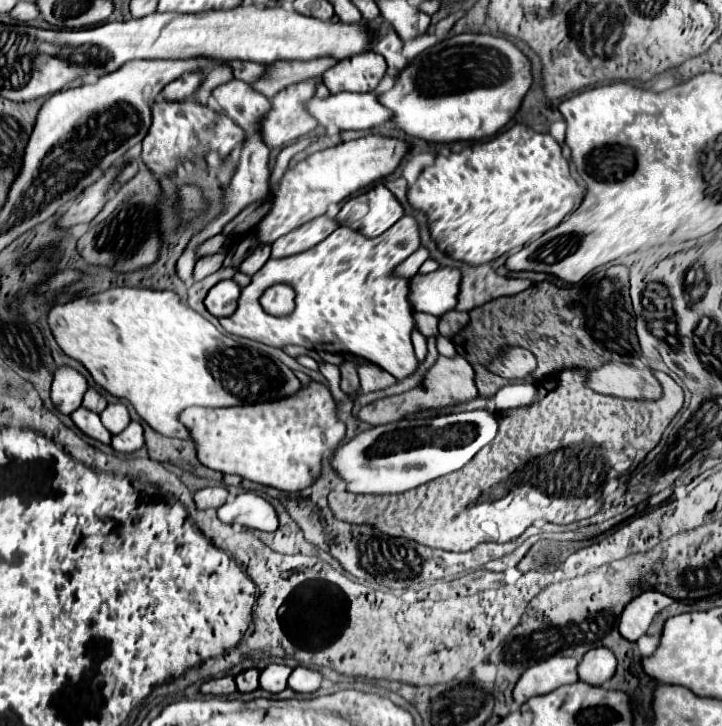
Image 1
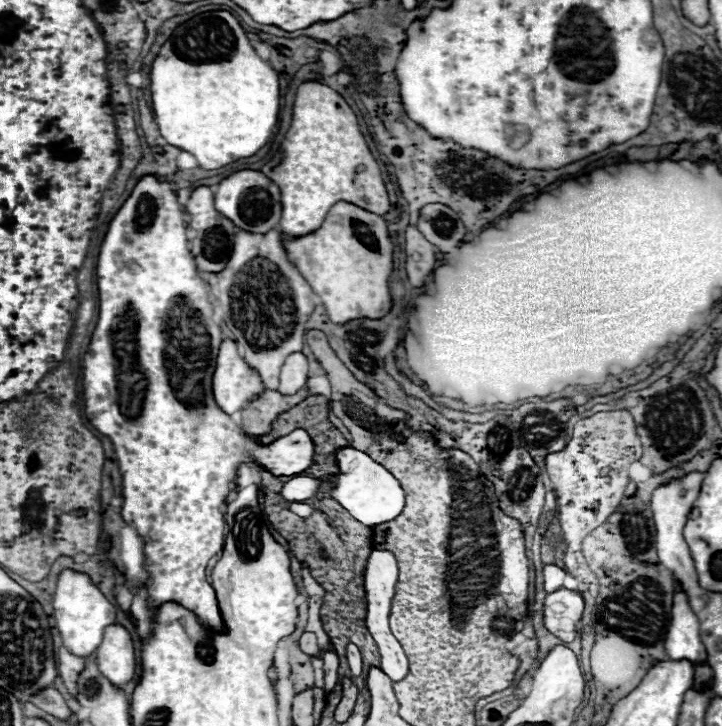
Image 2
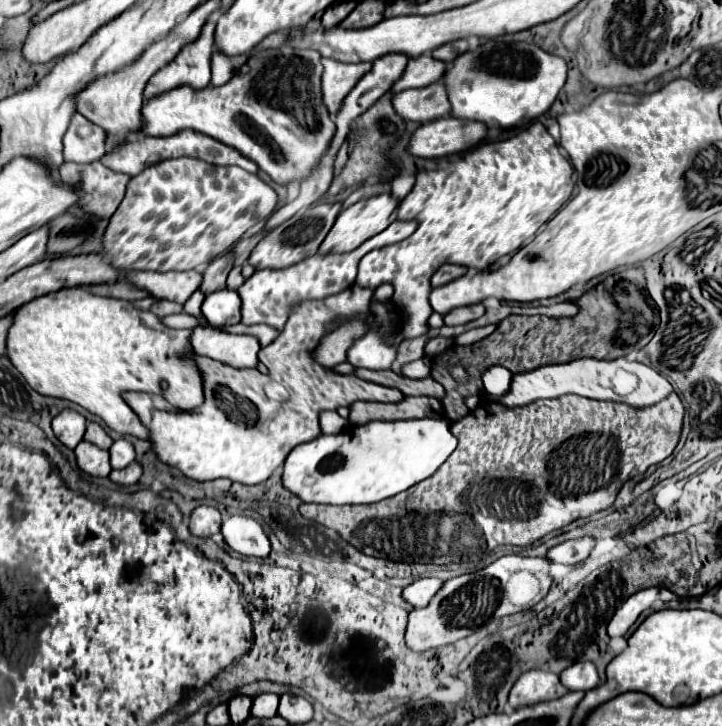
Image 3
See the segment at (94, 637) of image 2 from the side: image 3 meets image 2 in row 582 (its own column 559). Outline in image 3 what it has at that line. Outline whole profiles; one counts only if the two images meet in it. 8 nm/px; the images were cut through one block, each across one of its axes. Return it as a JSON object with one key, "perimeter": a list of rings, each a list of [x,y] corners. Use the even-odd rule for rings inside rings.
{"perimeter":[[[488,40],[478,50],[470,50],[448,64],[444,82],[446,82],[448,98],[452,104],[452,116],[464,118],[464,120],[480,120],[492,128],[514,128],[520,122],[522,124],[532,122],[538,116],[542,116],[556,100],[558,92],[566,84],[566,70],[568,66],[560,56],[548,54],[534,44],[524,44],[524,42],[506,44],[506,42]]]}

